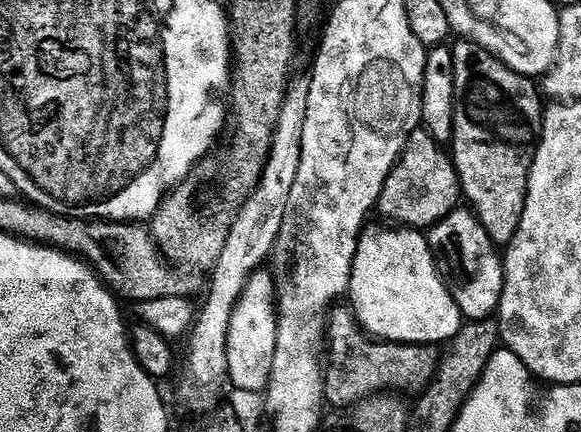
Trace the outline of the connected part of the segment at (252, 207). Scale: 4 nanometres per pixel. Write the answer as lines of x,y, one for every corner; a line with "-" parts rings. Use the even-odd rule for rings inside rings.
295,75
286,98
280,108
278,129
274,132
274,141
270,147
270,157
264,166
264,174
256,190
238,209
233,217
234,228
227,231
224,250
214,263
210,280
210,293
206,296
206,305
201,305
196,316
196,323
189,333
190,349
186,352
186,377
178,396
194,412
208,412
218,400
222,387
227,387
230,371
228,370
228,326
232,322
232,310
242,297
242,291
251,276
271,259
275,244
278,243
280,226
292,194
292,185
296,182
296,170
300,170
302,153
302,131
304,118
308,114
308,94
310,93
310,76

